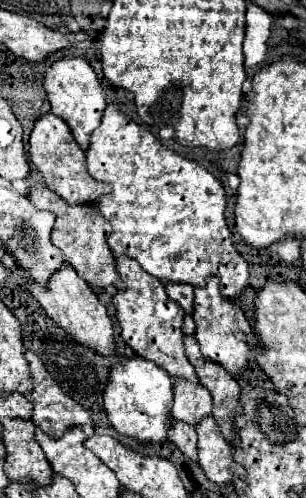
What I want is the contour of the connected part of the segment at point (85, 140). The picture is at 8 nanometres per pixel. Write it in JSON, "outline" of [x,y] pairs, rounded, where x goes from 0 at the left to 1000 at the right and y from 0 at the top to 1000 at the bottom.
{"outline":[[[209,112],[203,120],[176,124],[163,141],[150,145],[144,177],[170,213],[170,229],[203,237],[242,273],[242,281],[261,289],[261,297],[281,305],[294,289],[294,265],[307,265],[333,241],[333,225],[346,217],[346,185],[333,181],[314,145],[281,124],[281,116],[242,116]]]}

